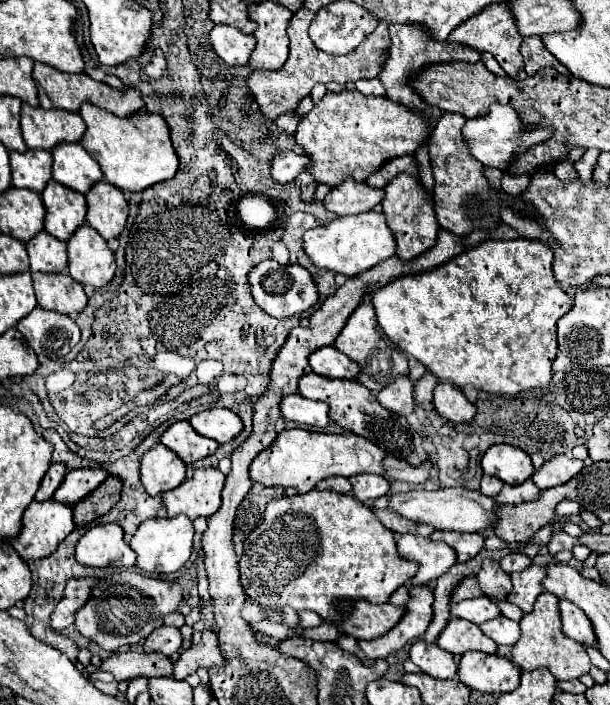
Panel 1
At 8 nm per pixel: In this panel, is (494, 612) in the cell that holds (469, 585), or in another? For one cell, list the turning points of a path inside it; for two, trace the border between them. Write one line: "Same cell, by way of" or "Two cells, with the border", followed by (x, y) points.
Two cells, with the border (451, 605), (459, 604), (460, 602), (462, 602), (462, 600), (465, 599), (481, 598), (485, 595)

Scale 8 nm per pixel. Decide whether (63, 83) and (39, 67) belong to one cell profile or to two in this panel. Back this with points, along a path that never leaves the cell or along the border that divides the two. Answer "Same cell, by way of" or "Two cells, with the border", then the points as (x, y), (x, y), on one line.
Same cell, by way of (51, 71)

